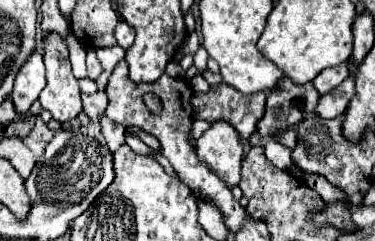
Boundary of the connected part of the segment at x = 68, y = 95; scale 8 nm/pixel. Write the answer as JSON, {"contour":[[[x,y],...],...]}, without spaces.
{"contour":[[[50,34],[44,42],[46,88],[40,94],[40,106],[52,114],[54,120],[66,124],[82,112],[80,86],[70,70],[68,46],[58,34]]]}

